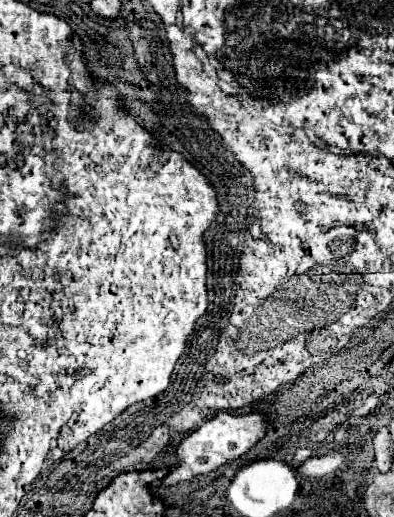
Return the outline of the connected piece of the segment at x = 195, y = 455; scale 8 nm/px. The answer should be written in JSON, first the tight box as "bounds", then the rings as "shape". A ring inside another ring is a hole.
{"bounds":[161,413,267,487],"shape":[[[219,413],[215,415],[211,421],[207,421],[205,425],[201,425],[197,431],[189,433],[177,447],[175,457],[177,457],[177,467],[173,467],[163,479],[161,485],[169,487],[169,485],[177,485],[179,481],[187,481],[193,479],[195,475],[203,475],[209,473],[213,469],[217,469],[219,465],[237,459],[241,455],[245,455],[245,451],[249,451],[263,435],[265,435],[265,427],[267,421],[257,415],[229,415],[229,413]]]}

